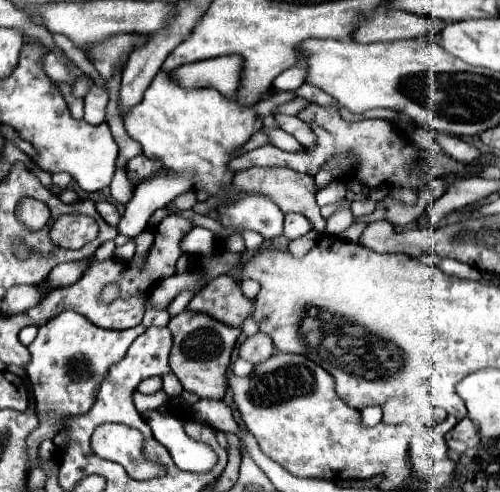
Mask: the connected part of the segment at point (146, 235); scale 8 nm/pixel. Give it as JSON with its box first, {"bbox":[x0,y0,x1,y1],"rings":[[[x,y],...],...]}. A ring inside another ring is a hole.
{"bbox":[134,231,154,259],"rings":[[[142,231],[140,235],[136,235],[134,237],[134,243],[136,243],[136,257],[134,259],[142,259],[146,253],[148,253],[148,249],[150,249],[150,245],[154,243],[154,235],[152,235],[152,231]]]}

